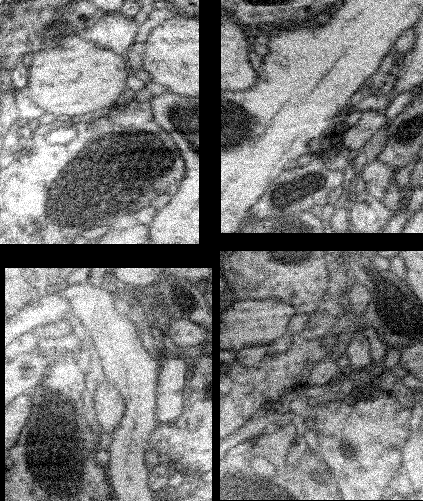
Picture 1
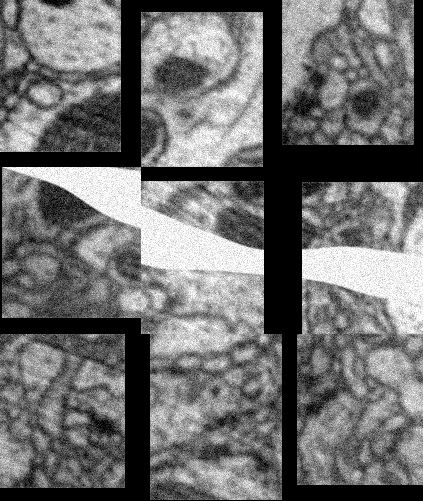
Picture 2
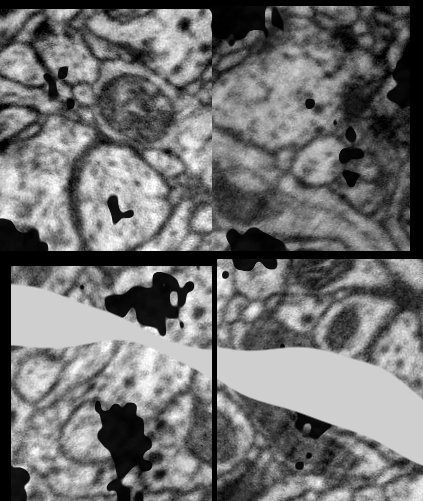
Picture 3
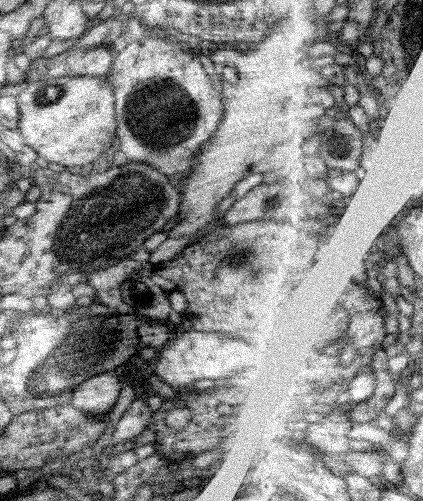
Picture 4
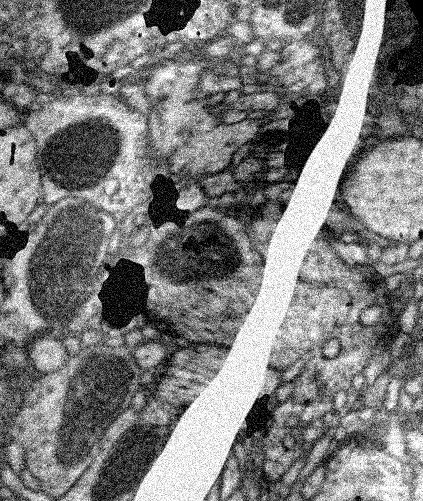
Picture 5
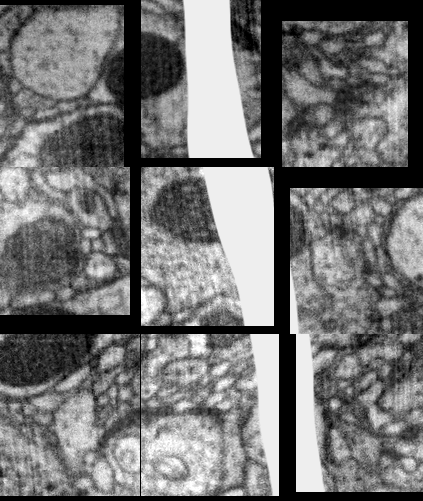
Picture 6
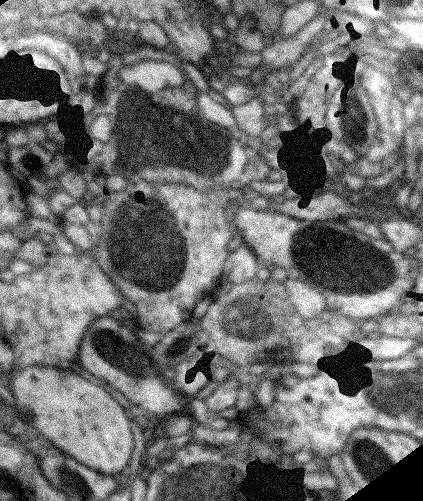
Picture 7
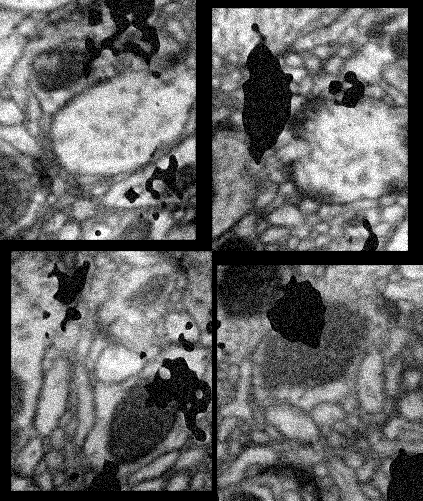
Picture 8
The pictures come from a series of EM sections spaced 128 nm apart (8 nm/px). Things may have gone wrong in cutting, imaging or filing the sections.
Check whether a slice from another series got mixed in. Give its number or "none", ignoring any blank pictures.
3

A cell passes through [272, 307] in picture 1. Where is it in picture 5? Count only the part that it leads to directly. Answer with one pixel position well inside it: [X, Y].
[118, 474]

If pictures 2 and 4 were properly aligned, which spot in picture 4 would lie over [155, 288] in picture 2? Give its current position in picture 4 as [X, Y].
[182, 296]

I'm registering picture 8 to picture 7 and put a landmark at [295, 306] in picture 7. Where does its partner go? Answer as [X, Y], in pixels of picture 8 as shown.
[121, 353]

